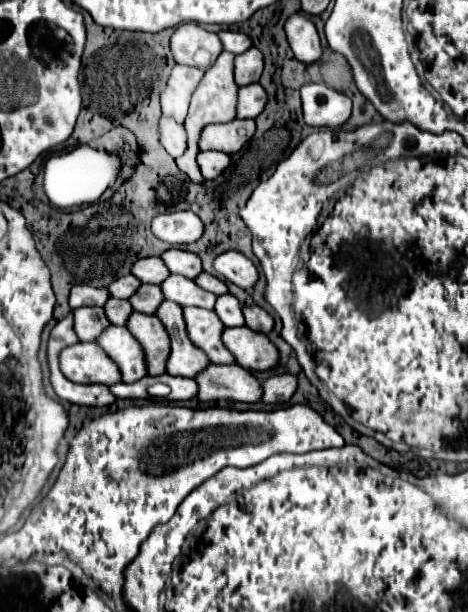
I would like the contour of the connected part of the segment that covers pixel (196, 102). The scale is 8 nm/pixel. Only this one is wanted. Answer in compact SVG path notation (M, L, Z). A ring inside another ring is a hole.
M222 52L218 56L218 60L214 62L214 66L204 74L200 86L196 88L196 92L192 94L192 102L190 102L190 112L186 118L186 132L188 132L188 150L182 158L176 160L178 168L194 182L194 184L202 184L204 176L200 174L196 156L200 152L198 148L198 140L200 134L204 130L204 126L208 124L224 124L224 122L232 122L236 118L236 98L238 98L238 84L234 82L234 56L230 52Z

